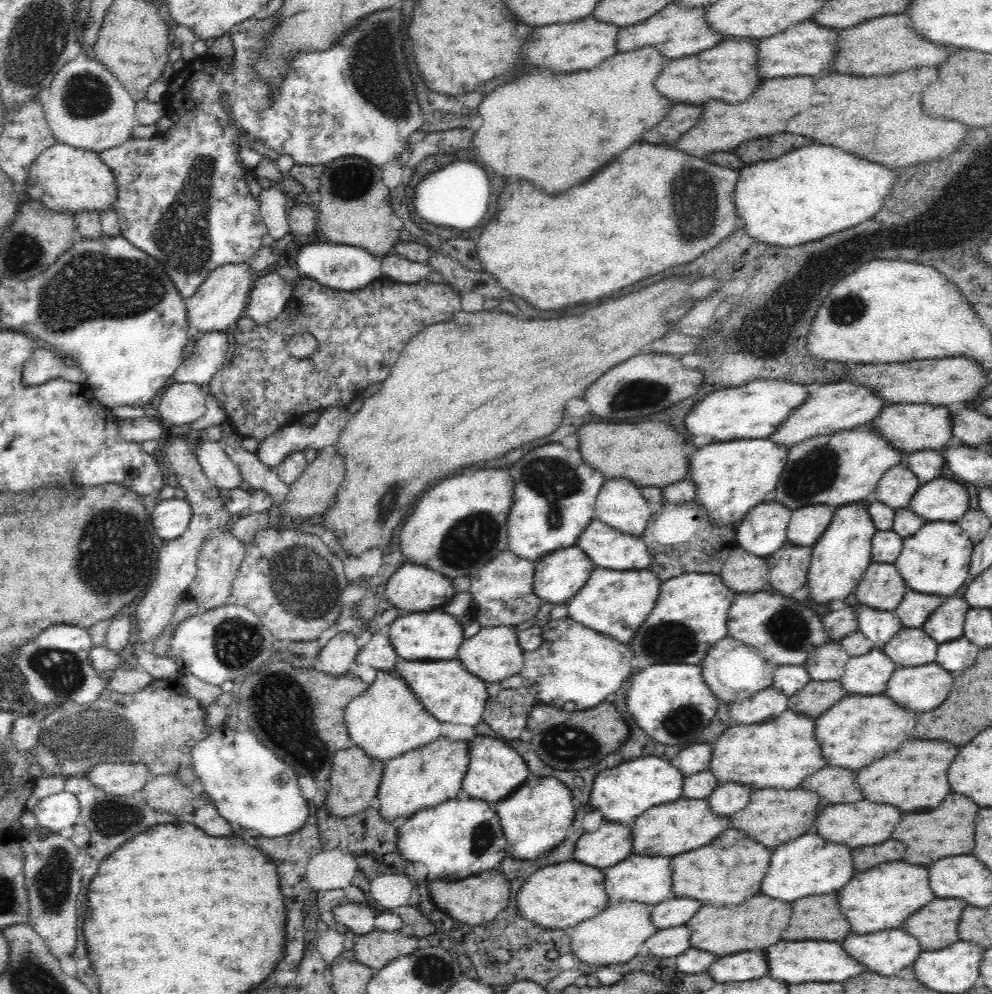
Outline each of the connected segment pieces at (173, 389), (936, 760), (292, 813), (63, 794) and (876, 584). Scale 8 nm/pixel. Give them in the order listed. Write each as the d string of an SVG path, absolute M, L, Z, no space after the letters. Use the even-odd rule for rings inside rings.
M172 383L160 398L161 418L176 426L193 423L206 412L205 395L201 385Z
M912 740L912 742L904 742L896 752L872 762L866 768L862 768L856 774L856 780L858 780L866 800L892 804L892 806L896 806L896 808L900 808L904 812L932 810L944 800L944 796L950 794L950 784L948 784L946 774L948 774L948 766L956 758L956 752L958 752L958 748L954 744L948 744L948 742L942 742L942 740Z
M223 726L196 743L191 750L192 764L206 792L204 796L216 805L220 816L238 822L243 830L258 830L260 837L276 838L300 830L308 818L308 802L301 795L298 776L278 760L274 752L264 748L252 732L236 732Z
M66 790L42 798L32 812L37 825L50 831L71 827L80 814L80 801Z
M870 563L856 586L852 601L873 609L894 611L907 587L894 563Z

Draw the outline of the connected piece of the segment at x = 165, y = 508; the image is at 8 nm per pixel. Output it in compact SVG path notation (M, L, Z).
M176 497L158 502L150 516L150 529L163 540L177 539L189 526L192 507L186 499Z

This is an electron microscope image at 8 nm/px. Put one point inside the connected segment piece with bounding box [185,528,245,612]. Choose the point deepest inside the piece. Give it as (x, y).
(219, 559)

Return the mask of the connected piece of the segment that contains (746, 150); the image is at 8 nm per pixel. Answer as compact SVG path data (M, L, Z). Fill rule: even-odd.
M782 132L782 134L772 134L772 136L764 136L758 140L748 140L744 144L740 144L734 154L738 154L746 164L754 164L760 160L772 160L778 158L782 154L788 154L792 150L796 150L796 136L790 132Z

